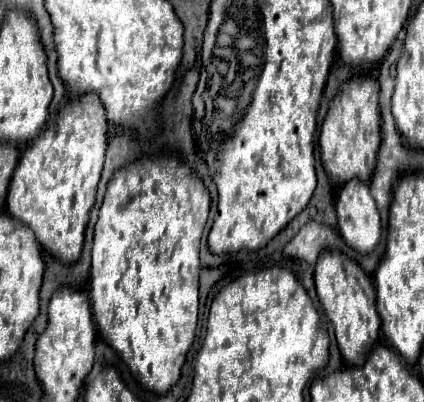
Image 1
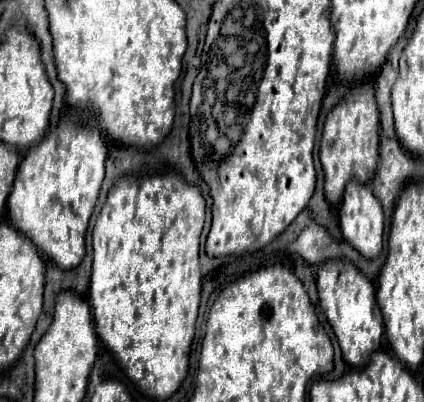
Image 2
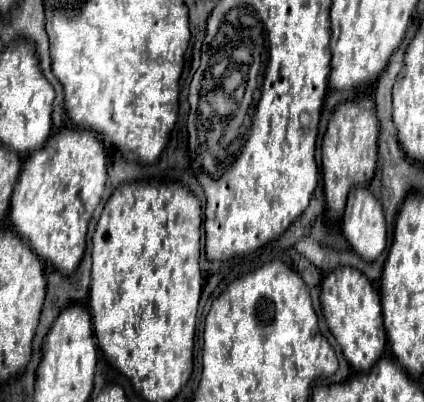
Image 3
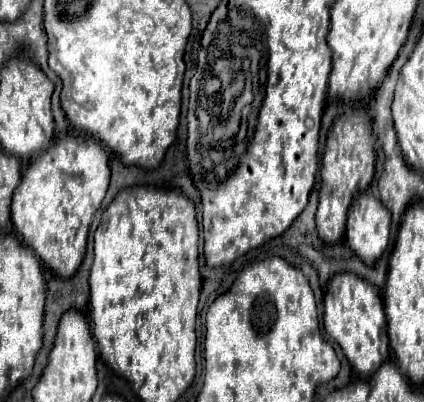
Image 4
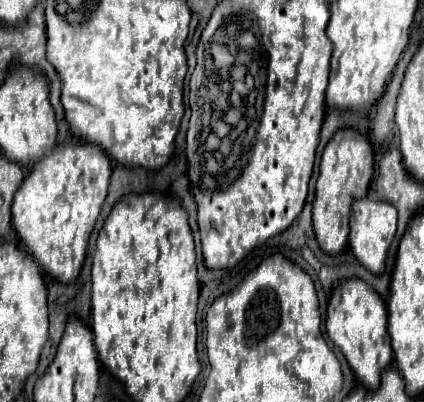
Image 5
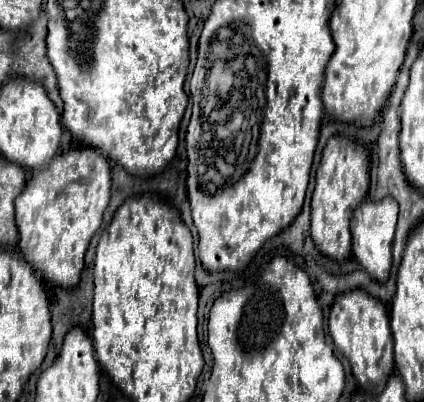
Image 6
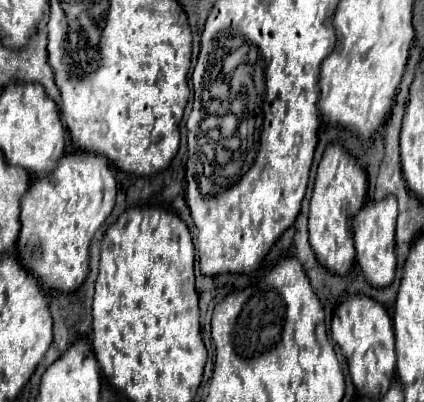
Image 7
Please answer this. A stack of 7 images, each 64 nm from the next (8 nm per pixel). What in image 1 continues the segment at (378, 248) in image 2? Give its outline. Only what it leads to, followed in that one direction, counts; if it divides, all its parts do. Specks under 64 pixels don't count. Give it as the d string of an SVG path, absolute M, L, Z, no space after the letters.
M350 180L336 196L338 226L344 242L360 254L370 254L382 232L382 220L366 182Z

